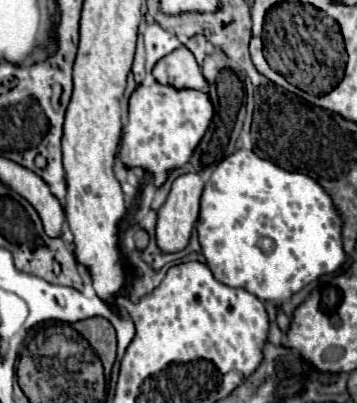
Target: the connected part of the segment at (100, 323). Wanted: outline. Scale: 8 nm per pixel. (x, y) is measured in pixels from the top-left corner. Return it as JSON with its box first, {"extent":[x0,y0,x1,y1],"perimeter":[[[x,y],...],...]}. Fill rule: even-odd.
{"extent":[73,317,117,377],"perimeter":[[[91,317],[85,321],[73,323],[73,329],[77,329],[89,341],[89,345],[97,351],[105,367],[105,375],[109,377],[115,361],[115,351],[117,351],[117,337],[115,337],[113,325],[103,317]]]}

